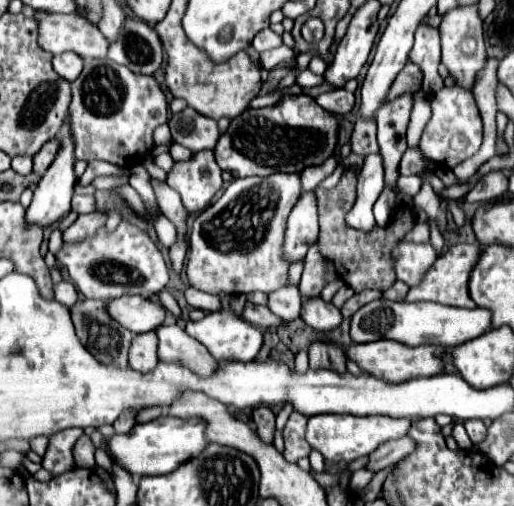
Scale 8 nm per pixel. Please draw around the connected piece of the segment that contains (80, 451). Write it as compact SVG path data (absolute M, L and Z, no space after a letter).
M83 435L75 445L75 463L93 469L95 467L95 457L93 455L95 455L95 445L89 439L89 435Z

